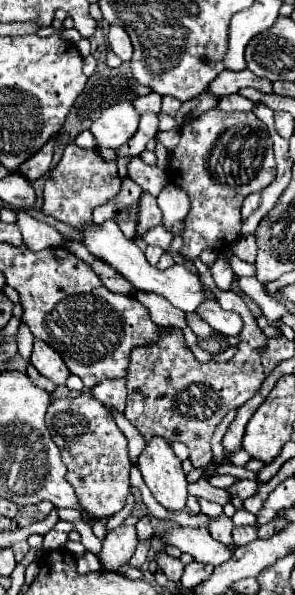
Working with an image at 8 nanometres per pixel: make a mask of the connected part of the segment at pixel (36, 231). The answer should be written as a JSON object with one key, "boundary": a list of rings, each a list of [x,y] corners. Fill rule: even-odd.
{"boundary":[[[24,211],[16,213],[16,225],[22,231],[24,245],[28,249],[32,249],[32,251],[42,251],[42,249],[58,247],[62,243],[62,235],[54,227],[34,219],[32,215],[28,215]]]}

